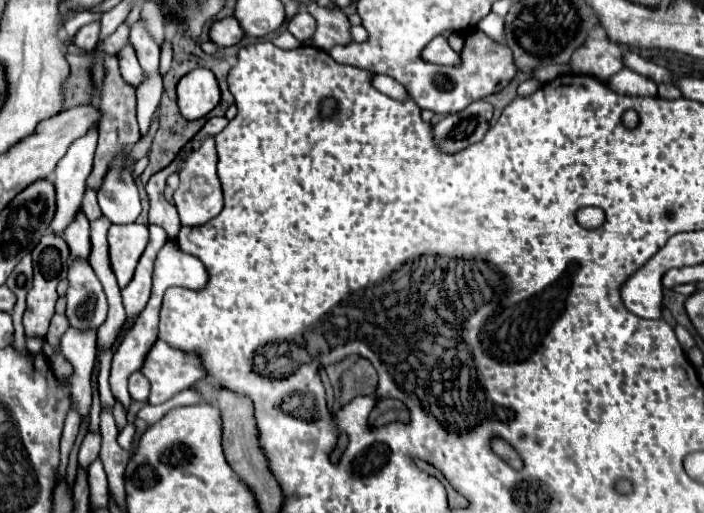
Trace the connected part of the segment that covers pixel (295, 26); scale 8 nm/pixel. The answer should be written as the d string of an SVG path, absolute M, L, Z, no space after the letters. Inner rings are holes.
M299 11L291 21L289 21L289 33L299 41L305 43L313 33L315 33L315 19L307 11Z

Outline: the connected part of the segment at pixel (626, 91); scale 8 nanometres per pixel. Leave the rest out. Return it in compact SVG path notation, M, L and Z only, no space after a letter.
M623 69L615 73L611 79L605 81L609 89L615 89L621 95L631 95L631 97L657 97L657 85L651 83L651 79L645 79L631 69Z

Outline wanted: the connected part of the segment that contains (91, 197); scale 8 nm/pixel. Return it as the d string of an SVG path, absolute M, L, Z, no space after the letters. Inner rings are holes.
M89 187L86 188L83 196L81 209L90 222L103 215L97 201L96 192Z

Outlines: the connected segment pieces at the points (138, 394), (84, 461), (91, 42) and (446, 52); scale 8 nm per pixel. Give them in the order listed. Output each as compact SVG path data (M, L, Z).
M133 373L129 377L129 393L133 399L137 401L147 401L147 395L149 395L149 383L147 379L143 379L141 373Z
M89 431L81 443L81 449L79 449L79 465L87 467L93 459L97 459L99 449L101 449L101 433Z
M91 23L91 25L85 25L77 31L77 35L73 37L73 43L75 47L79 47L81 51L89 53L95 49L97 45L97 37L99 37L99 23Z
M437 35L425 49L423 49L423 59L435 65L445 65L445 67L455 67L461 63L461 57L457 51L453 51L447 43L447 37Z

